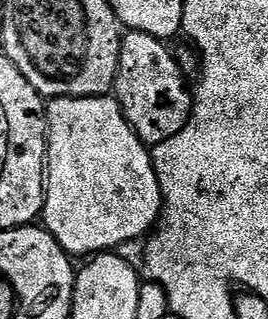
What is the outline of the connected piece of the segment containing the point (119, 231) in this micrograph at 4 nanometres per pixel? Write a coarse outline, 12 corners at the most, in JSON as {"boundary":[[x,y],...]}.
{"boundary":[[112,95],[47,104],[43,226],[70,257],[163,216]]}

